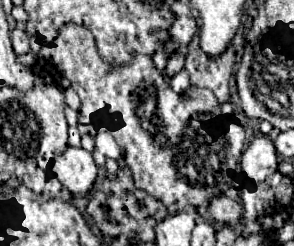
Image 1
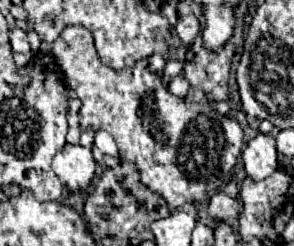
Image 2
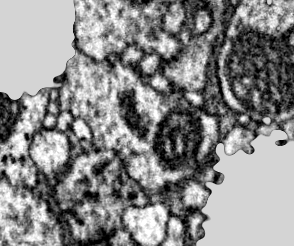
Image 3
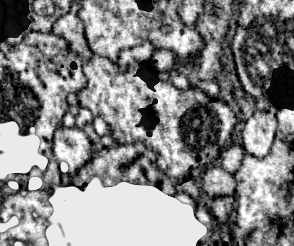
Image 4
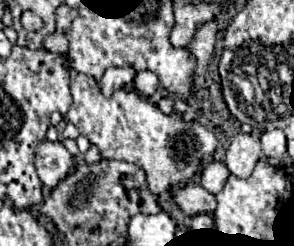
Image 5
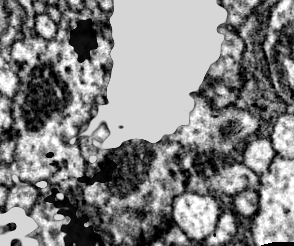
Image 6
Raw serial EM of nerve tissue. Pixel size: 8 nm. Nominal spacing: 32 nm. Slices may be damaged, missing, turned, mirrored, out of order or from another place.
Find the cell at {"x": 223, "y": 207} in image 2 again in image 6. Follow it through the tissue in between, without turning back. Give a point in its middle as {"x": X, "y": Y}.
{"x": 135, "y": 190}

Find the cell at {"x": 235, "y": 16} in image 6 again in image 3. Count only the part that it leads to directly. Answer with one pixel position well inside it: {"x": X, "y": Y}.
{"x": 172, "y": 21}

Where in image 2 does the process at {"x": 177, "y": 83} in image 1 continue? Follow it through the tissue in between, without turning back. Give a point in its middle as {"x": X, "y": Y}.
{"x": 179, "y": 86}

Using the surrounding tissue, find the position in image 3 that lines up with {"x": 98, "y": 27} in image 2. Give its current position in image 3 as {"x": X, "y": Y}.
{"x": 80, "y": 15}

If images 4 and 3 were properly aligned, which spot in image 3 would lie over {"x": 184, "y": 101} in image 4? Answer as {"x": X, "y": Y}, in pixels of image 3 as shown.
{"x": 165, "y": 108}

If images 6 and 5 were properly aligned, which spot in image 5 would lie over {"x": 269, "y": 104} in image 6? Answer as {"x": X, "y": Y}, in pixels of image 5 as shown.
{"x": 224, "y": 122}

